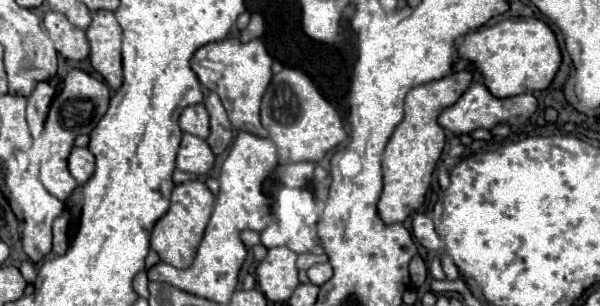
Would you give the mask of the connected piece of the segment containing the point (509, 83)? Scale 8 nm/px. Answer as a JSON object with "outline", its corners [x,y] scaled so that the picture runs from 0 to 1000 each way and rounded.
{"outline":[[[893,52],[853,56],[830,72],[830,85],[807,85],[800,98],[770,124],[770,144],[763,144],[763,183],[790,203],[807,248],[807,275],[823,314],[847,320],[873,307],[877,294],[917,284],[937,209],[937,170],[927,111],[910,72]]]}

